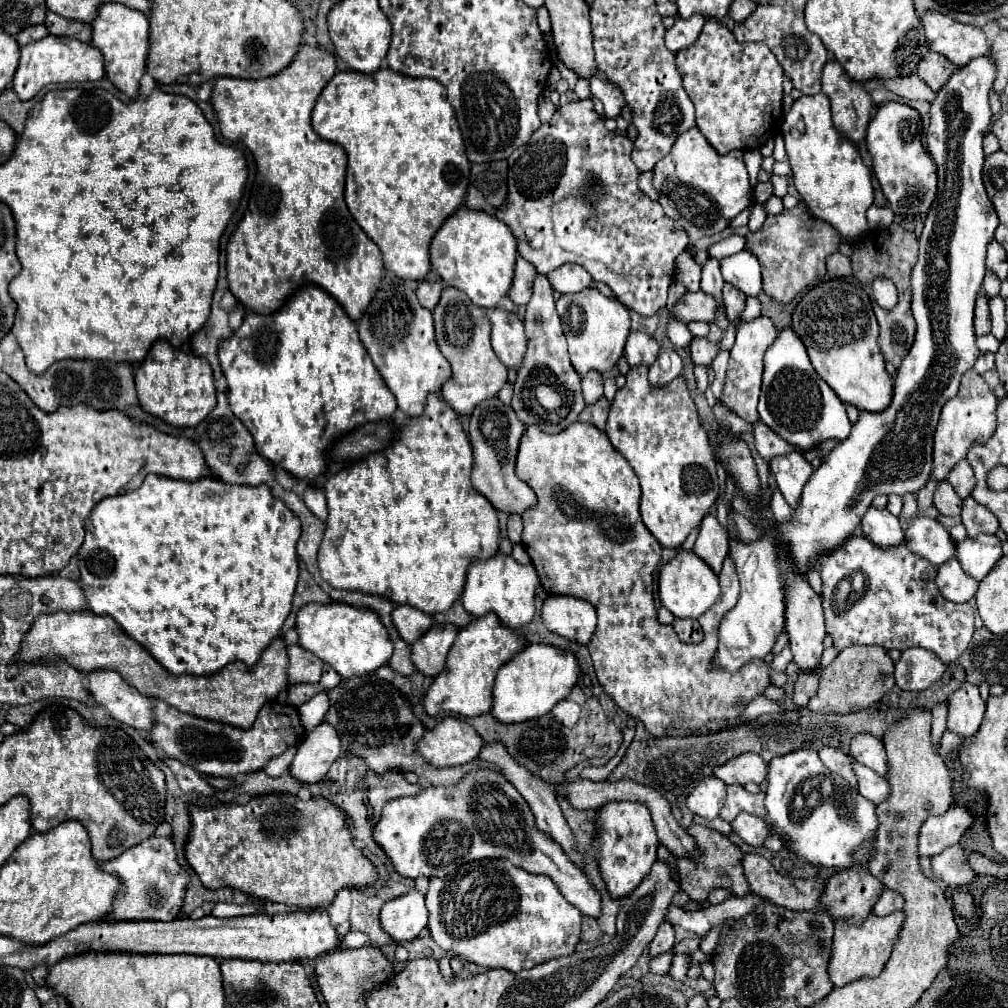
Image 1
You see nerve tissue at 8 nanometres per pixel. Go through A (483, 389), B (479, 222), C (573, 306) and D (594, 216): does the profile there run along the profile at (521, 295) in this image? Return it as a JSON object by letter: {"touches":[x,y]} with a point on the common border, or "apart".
{"A":"apart","B":{"touches":[513,275]},"C":"apart","D":{"touches":[528,261]}}

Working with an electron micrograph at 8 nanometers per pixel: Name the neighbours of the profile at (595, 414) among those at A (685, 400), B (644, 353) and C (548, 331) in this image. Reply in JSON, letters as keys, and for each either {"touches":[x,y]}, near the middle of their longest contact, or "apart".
{"A":{"touches":[607,416]},"B":"apart","C":{"touches":[580,412]}}

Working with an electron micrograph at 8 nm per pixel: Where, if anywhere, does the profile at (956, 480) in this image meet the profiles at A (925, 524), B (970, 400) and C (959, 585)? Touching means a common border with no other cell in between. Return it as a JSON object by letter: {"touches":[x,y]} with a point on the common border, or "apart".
{"A":"apart","B":{"touches":[954,466]},"C":"apart"}

